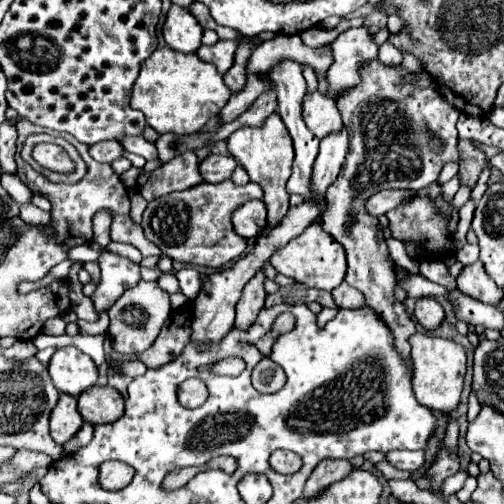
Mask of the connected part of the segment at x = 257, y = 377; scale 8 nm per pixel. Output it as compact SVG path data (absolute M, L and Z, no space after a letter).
M264 358L256 364L252 372L252 384L258 392L272 394L272 392L278 392L286 384L286 376L284 376L284 370L276 362L272 362L270 358Z

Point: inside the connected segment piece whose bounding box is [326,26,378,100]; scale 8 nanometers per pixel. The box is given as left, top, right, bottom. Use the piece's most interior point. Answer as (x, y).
(352, 49)

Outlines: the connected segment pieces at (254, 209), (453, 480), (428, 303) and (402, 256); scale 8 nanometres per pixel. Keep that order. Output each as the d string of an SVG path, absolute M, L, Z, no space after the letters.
M250 200L232 214L236 234L244 238L256 238L266 226L266 206L262 200Z
M456 472L454 476L450 476L450 478L446 478L444 480L444 484L442 484L442 496L444 498L448 498L450 494L456 494L462 486L464 486L464 480L468 478L468 474L466 472Z
M420 298L416 300L414 316L426 330L434 330L444 320L444 310L434 298Z
M393 237L387 238L386 244L388 246L388 251L390 257L397 266L401 266L407 269L412 274L419 273L419 263L411 259L405 249L405 244Z

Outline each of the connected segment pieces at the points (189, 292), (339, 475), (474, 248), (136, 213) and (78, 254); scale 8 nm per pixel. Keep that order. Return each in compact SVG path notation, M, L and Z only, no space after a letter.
M182 268L176 272L176 278L180 282L182 294L188 300L194 300L202 288L202 280L200 280L200 272L196 268Z
M322 460L306 480L304 500L310 500L310 496L316 496L316 492L324 492L324 488L340 482L344 476L348 476L348 472L352 472L348 460Z
M466 244L461 250L459 250L455 257L464 266L473 264L479 259L479 246L477 244Z
M131 191L129 193L129 199L131 203L130 216L134 223L140 225L142 214L148 203L138 191Z
M82 244L82 246L72 246L68 250L68 258L70 260L82 260L82 262L88 262L88 260L96 260L100 254L100 246L98 244Z

